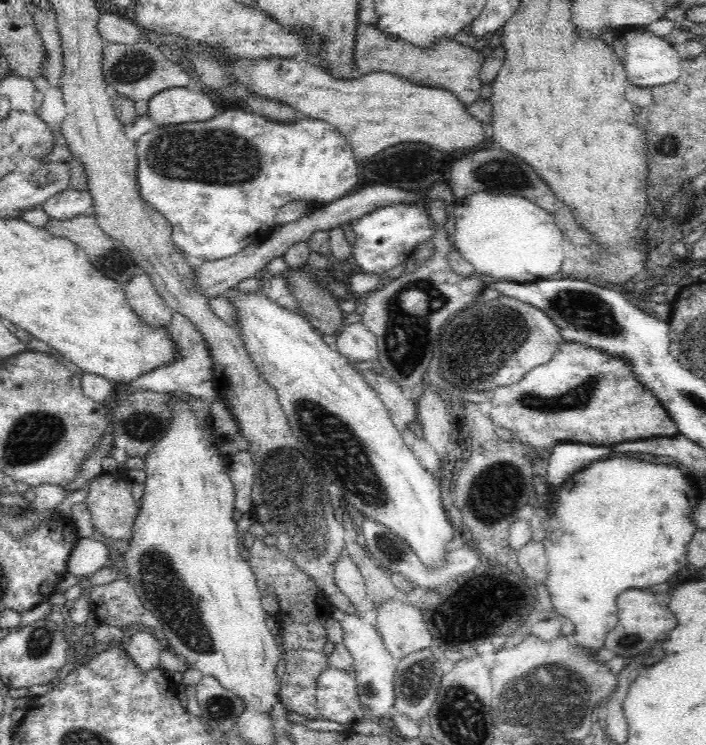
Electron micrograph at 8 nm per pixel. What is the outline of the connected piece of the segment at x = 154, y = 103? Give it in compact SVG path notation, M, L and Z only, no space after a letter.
M172 88L156 94L149 101L148 117L155 126L204 122L216 114L213 101L202 92Z

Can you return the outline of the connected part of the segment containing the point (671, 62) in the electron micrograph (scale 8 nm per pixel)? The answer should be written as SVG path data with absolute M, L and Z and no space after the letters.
M625 29L618 36L611 37L610 43L624 66L627 80L634 86L651 89L654 86L671 84L681 72L681 61L673 45L665 42L662 37L651 34L649 31Z

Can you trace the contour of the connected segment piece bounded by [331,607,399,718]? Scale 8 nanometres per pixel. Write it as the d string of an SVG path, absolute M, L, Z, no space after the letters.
M333 607L331 616L340 622L343 630L343 643L353 659L353 674L358 682L357 696L360 696L360 704L372 712L370 716L376 716L376 718L386 716L395 704L395 672L399 662L386 650L374 624L364 622L360 616L348 614L336 607Z

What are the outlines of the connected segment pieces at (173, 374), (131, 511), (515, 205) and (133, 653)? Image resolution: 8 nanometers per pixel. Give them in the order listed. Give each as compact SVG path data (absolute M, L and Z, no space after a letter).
M173 313L172 320L166 329L170 333L170 339L178 347L178 360L168 364L168 366L160 366L152 372L143 373L140 378L130 382L132 390L148 388L160 393L175 394L181 392L184 395L201 398L207 404L211 404L214 402L217 392L213 385L215 376L213 375L212 357L206 341L197 331L197 328L180 313Z
M123 470L116 473L103 473L88 484L85 503L92 515L94 532L106 535L114 541L130 541L133 538L133 523L139 514L140 504L132 497L132 484Z
M478 191L466 198L454 200L454 248L470 262L477 274L486 274L508 282L548 280L560 270L565 259L562 240L554 218L540 210L534 202L518 196L494 196Z
M136 631L124 645L125 652L142 671L158 666L160 653L164 648L165 644L146 631Z

